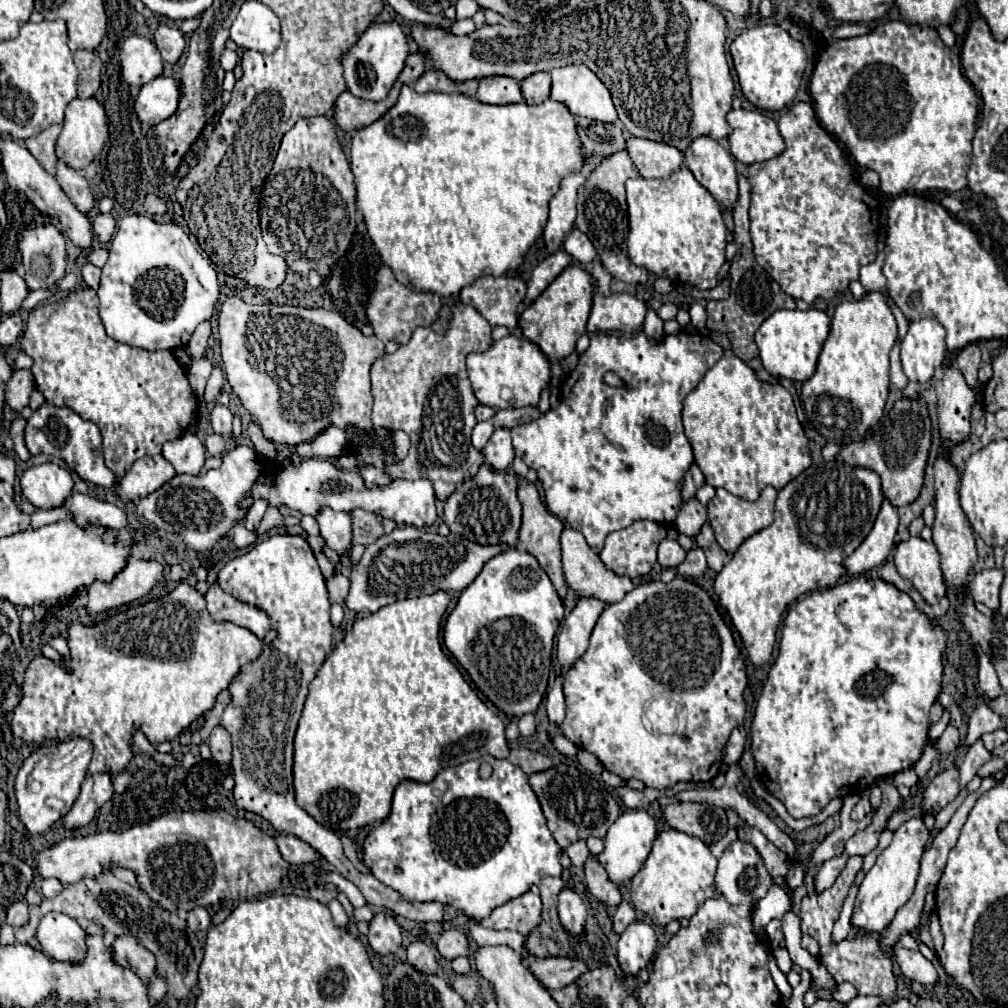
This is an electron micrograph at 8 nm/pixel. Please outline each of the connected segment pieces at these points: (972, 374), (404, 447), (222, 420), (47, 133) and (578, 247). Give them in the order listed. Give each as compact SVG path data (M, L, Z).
M968 344L960 350L956 366L962 370L968 386L978 384L978 368L980 368L980 348L976 344Z
M392 432L392 446L394 446L394 454L402 460L408 454L410 448L410 438L404 432Z
M214 406L212 410L212 418L210 418L212 426L214 426L214 432L222 434L224 438L230 438L232 436L232 412L224 406Z
M52 124L48 130L42 130L36 138L28 138L26 140L26 148L30 150L30 154L48 170L48 174L56 174L56 140L60 136L62 124Z
M572 228L570 234L564 240L564 250L578 262L588 264L594 260L596 256L596 248L592 246L592 242L588 240L588 236L584 232L580 232L578 228Z

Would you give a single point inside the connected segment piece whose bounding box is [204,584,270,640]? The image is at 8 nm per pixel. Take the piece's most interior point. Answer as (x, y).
(221, 605)

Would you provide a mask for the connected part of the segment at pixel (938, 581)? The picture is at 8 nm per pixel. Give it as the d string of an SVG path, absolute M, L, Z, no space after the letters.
M922 538L900 542L894 550L894 564L898 574L910 580L928 604L938 604L946 594L938 552L932 542L924 542Z

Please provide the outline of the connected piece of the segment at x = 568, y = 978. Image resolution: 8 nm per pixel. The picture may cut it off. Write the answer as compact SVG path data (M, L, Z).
M540 958L534 964L530 964L530 970L544 984L544 988L552 992L552 990L558 990L558 988L564 988L576 982L576 978L580 978L580 974L588 970L588 962L586 960Z

